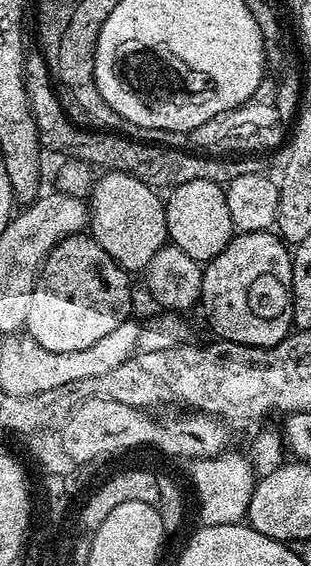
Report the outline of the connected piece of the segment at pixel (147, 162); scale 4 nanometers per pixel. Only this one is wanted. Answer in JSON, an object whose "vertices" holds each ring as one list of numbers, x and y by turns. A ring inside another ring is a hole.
{"vertices":[[40,50,26,52,24,67,24,86,27,99,35,119,36,131,42,148,68,160,83,161,96,168,118,173,130,174,133,178,161,191,172,189,176,185,194,182,195,179,207,179,220,185,228,184,239,175,251,175,264,172,265,166,253,155,237,158,204,155,193,151,181,151,176,146,152,144,137,141,120,133,109,130,86,129,72,123,53,82,52,70,47,67,48,58]]}

